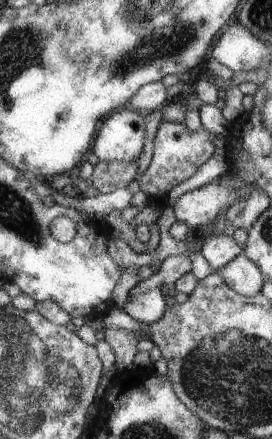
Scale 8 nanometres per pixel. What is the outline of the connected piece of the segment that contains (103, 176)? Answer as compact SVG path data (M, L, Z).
M99 161L93 166L90 178L93 188L102 194L114 192L116 189L124 189L129 182L135 180L137 161L129 163Z

